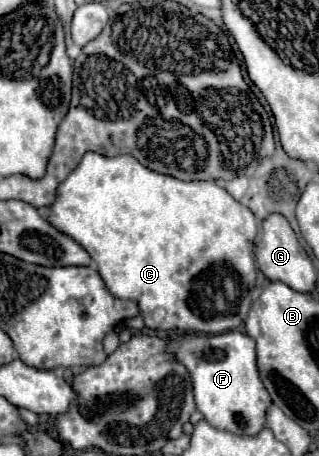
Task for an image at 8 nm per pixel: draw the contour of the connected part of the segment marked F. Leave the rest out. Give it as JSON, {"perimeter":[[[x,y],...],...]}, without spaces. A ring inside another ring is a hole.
{"perimeter":[[[225,331],[221,335],[199,335],[199,333],[173,333],[167,337],[167,351],[173,355],[173,361],[187,367],[193,381],[195,405],[203,413],[205,421],[217,429],[231,431],[237,435],[255,435],[265,427],[265,411],[271,403],[269,393],[265,391],[257,363],[255,363],[255,341],[241,331]]]}

